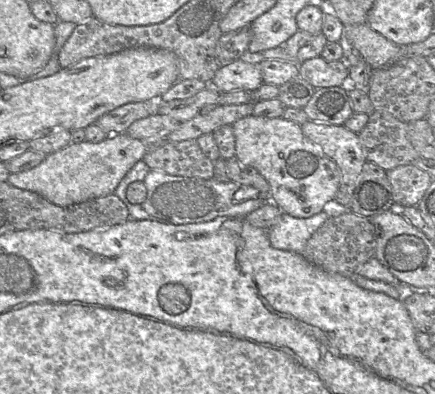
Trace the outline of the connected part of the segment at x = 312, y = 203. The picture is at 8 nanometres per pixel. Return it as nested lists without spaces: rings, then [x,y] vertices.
[[[249,115],[232,125],[235,136],[235,157],[254,167],[270,185],[270,201],[283,213],[295,218],[309,218],[335,199],[340,184],[336,163],[308,139],[301,126],[285,118]]]

